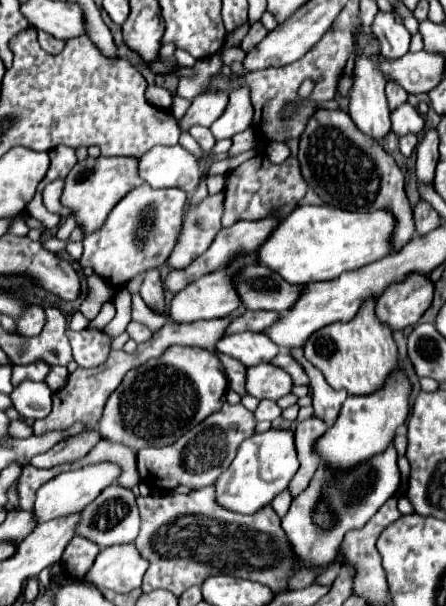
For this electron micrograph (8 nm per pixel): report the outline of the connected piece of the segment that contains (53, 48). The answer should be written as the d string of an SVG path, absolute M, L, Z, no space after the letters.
M38 30L38 42L41 48L45 52L49 52L49 54L59 54L65 48L65 42L63 40L57 40L57 38L53 38L51 34L47 34L43 30Z

